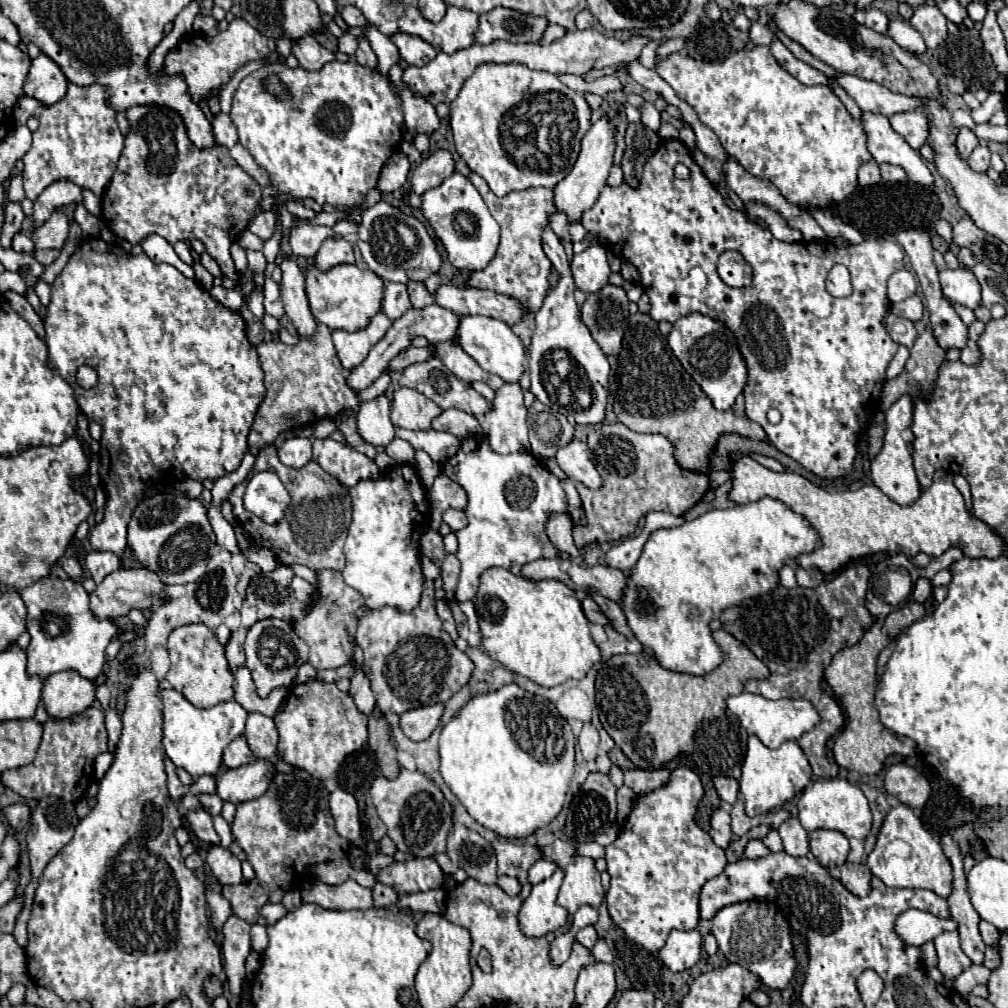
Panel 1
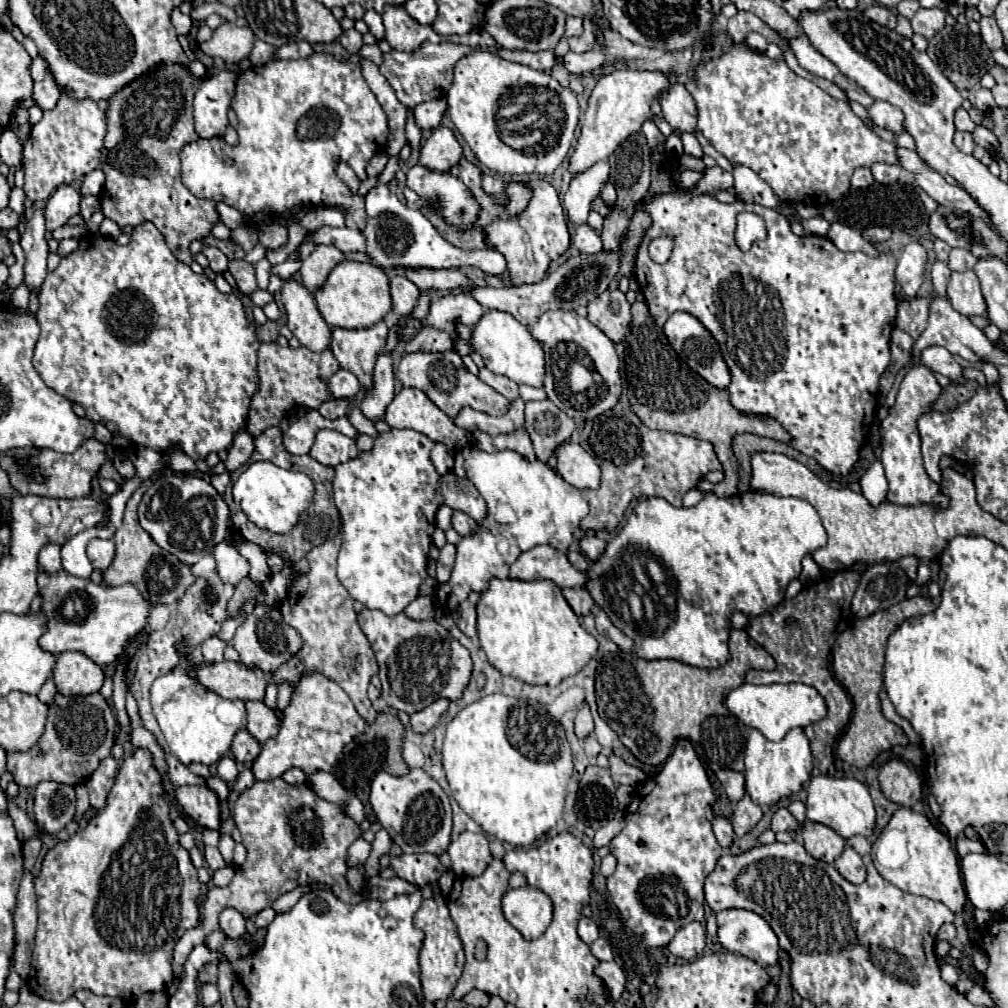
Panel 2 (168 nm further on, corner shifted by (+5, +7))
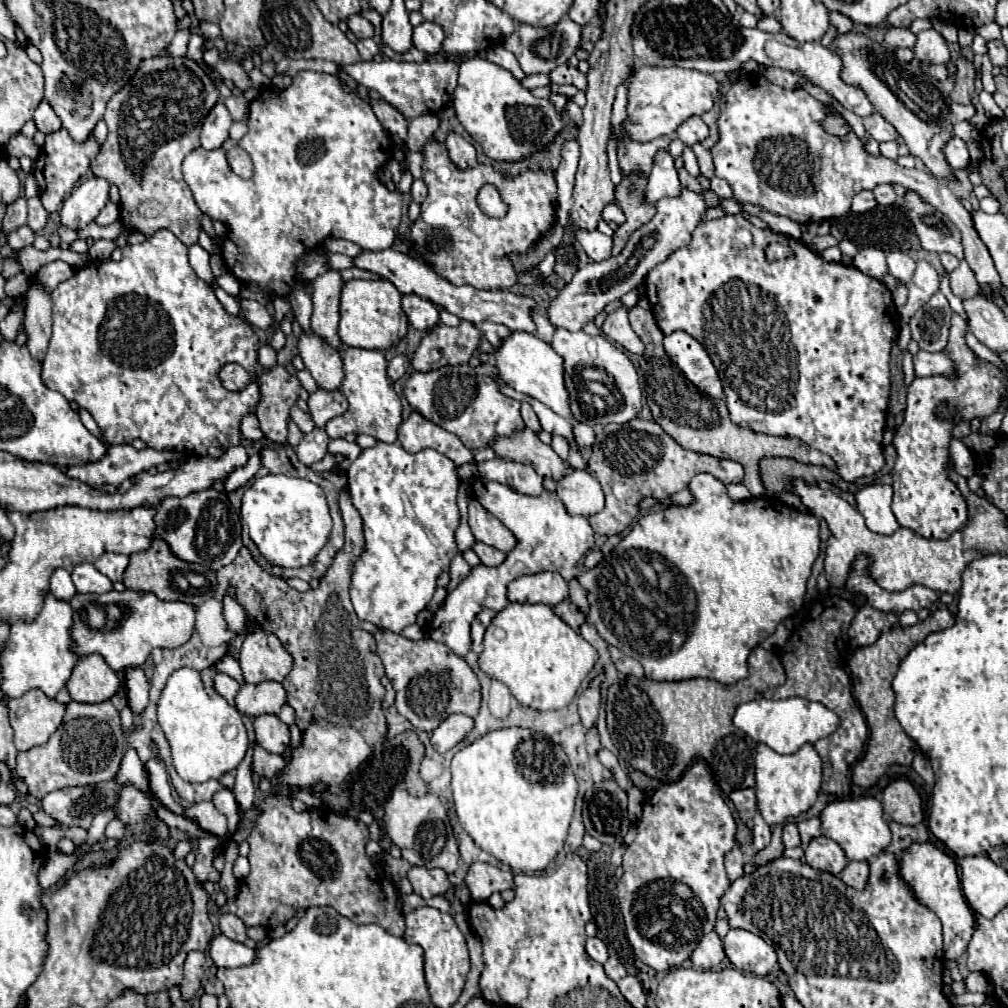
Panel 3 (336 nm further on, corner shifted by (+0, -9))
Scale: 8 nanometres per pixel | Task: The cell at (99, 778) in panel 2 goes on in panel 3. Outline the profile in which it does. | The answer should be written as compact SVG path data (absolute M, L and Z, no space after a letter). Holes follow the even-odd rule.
M108 806L108 808L104 808L100 814L96 814L94 816L94 820L92 820L92 826L90 826L90 830L88 830L88 844L94 844L94 842L98 842L98 840L104 840L106 836L104 836L104 828L106 828L106 824L110 822L110 820L114 820L116 818L116 810L112 808L112 806Z

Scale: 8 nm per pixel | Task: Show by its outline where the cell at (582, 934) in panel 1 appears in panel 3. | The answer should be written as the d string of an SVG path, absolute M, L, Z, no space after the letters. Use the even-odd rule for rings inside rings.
M588 938L586 940L586 952L592 960L604 964L608 960L608 948L604 946L604 942L600 938Z

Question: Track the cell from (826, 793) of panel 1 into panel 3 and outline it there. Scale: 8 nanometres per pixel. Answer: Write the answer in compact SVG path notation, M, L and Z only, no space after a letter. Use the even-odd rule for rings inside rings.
M856 798L856 800L834 800L828 802L820 814L822 834L832 838L842 846L848 860L866 860L870 856L880 854L892 840L888 822L884 820L882 804L876 798Z

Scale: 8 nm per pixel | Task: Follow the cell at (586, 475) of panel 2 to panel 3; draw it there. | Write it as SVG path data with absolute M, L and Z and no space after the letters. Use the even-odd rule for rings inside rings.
M572 470L566 474L562 480L558 480L556 492L570 514L590 516L604 508L602 488L586 470Z

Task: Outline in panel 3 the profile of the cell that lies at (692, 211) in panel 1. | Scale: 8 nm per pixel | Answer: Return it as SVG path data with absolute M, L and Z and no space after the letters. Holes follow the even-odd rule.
M724 216L724 218L718 218L718 220L700 222L696 226L694 234L692 234L692 242L686 248L674 250L664 262L660 262L658 266L654 266L648 272L648 276L646 276L646 296L648 296L648 300L654 308L652 314L658 322L658 328L666 336L676 332L676 330L684 330L706 348L706 352L710 354L710 358L712 358L712 362L718 370L718 376L724 384L726 404L728 404L730 418L732 418L734 424L738 424L742 428L748 428L748 430L754 430L754 432L772 434L772 436L800 438L810 448L816 448L816 450L832 456L834 462L836 462L834 472L844 482L854 482L862 476L872 476L874 472L878 472L884 466L882 434L884 434L884 420L886 420L886 406L888 406L888 392L890 392L890 350L892 350L892 344L894 344L896 332L898 332L896 324L900 324L900 316L898 316L896 306L892 302L892 294L890 294L890 290L884 282L862 274L856 266L846 266L846 264L840 264L840 262L826 262L822 256L818 256L816 252L806 248L806 244L802 244L800 240L788 238L788 236L772 232L772 230L756 228L754 224L744 220L742 216ZM738 228L744 228L752 234L752 244L750 246L734 248L734 236L736 236ZM772 242L788 244L794 250L794 258L780 260L780 262L768 262L764 250ZM784 314L786 314L788 328L790 328L790 340L788 342L786 342L786 328L780 328L780 326L786 326ZM796 354L798 354L798 360L794 364L792 362L786 364L786 358L796 358Z

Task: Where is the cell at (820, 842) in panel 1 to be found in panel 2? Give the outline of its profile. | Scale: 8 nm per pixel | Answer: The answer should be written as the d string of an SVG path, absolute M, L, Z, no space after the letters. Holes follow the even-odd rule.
M805 822L803 824L803 832L801 832L801 840L805 850L817 858L823 860L827 864L833 864L833 860L843 852L845 848L845 840L831 828L817 824L817 822Z

